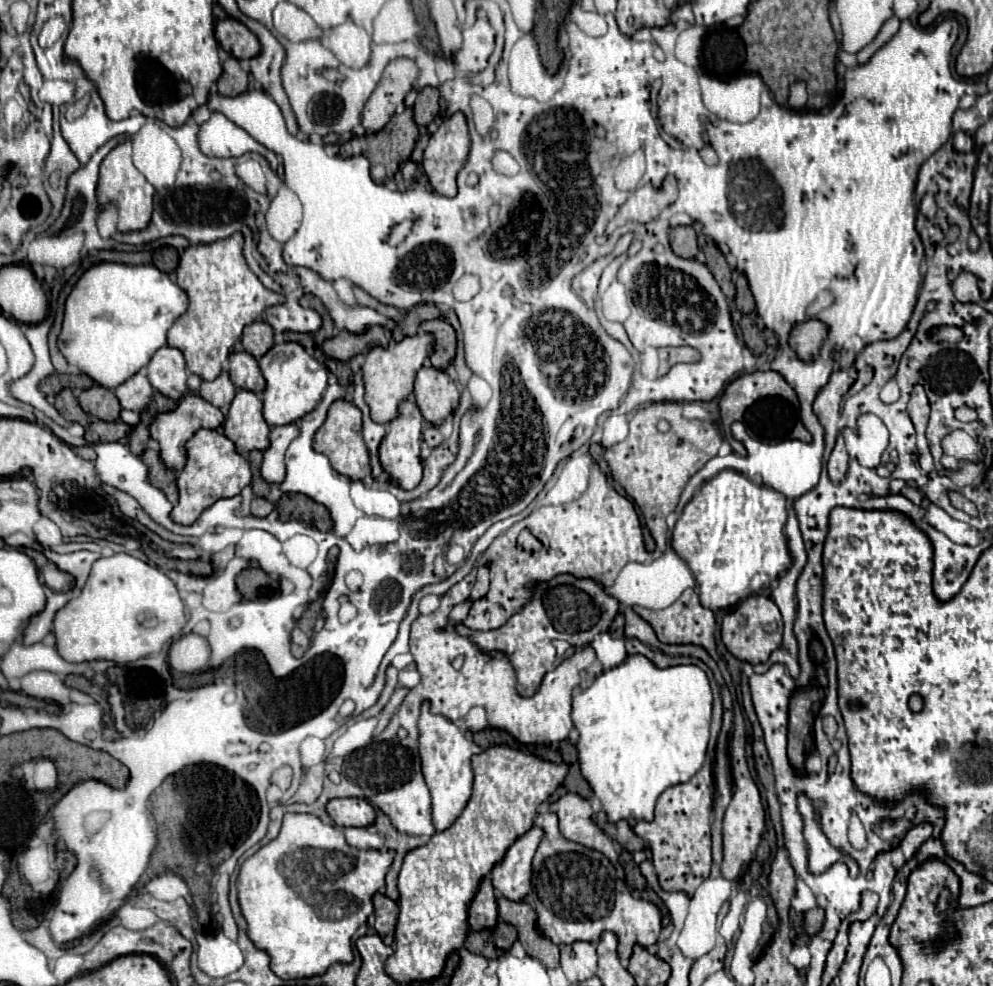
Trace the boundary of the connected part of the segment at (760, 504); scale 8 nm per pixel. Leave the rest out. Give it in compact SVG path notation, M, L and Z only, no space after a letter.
M721 470L703 482L699 492L683 508L671 534L671 546L689 564L705 608L715 612L735 606L755 592L751 580L757 574L775 580L791 566L783 534L785 520L785 496L773 488L753 484L737 470Z

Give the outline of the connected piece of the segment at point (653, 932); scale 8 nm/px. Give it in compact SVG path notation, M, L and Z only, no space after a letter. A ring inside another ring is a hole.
M545 812L535 816L533 824L543 830L541 844L533 858L533 892L527 900L537 912L537 928L553 940L553 944L597 942L601 932L611 930L619 940L619 958L627 964L635 944L649 948L657 942L661 930L661 914L655 904L637 900L615 874L613 864L597 850L581 846L561 836L557 814Z

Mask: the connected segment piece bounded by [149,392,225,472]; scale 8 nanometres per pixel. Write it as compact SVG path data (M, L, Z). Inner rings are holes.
M185 394L181 396L179 404L175 410L171 412L161 412L155 416L155 420L149 424L149 434L151 438L159 444L159 452L161 452L161 460L165 460L165 464L169 464L169 468L173 468L173 472L181 472L185 466L185 450L183 444L199 430L199 428L211 428L211 430L219 430L223 424L225 416L221 414L219 408L215 408L213 404L209 404L207 400L203 400L197 394Z

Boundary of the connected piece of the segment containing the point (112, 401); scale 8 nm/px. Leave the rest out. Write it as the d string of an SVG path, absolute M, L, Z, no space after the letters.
M91 386L83 390L79 394L79 404L87 414L99 420L107 420L107 422L117 420L119 410L121 410L117 396L109 388L103 388L103 386Z

